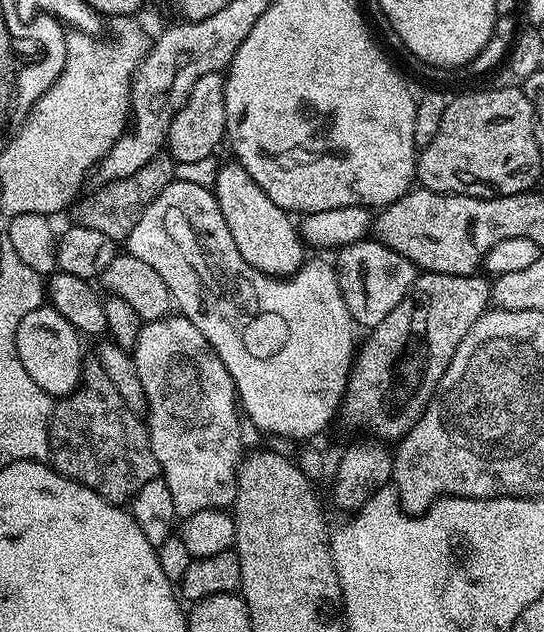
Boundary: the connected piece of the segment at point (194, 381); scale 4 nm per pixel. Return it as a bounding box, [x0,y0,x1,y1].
[131,315,242,518]

